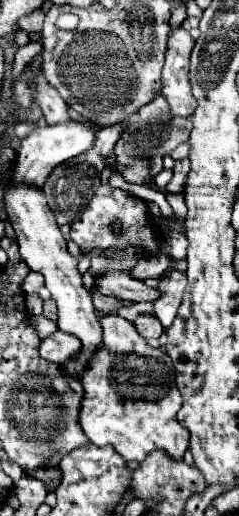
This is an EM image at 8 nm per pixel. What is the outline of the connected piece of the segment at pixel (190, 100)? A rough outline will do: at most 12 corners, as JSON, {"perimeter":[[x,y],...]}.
{"perimeter":[[170,33],[160,93],[172,115],[190,117],[188,61],[194,39]]}

